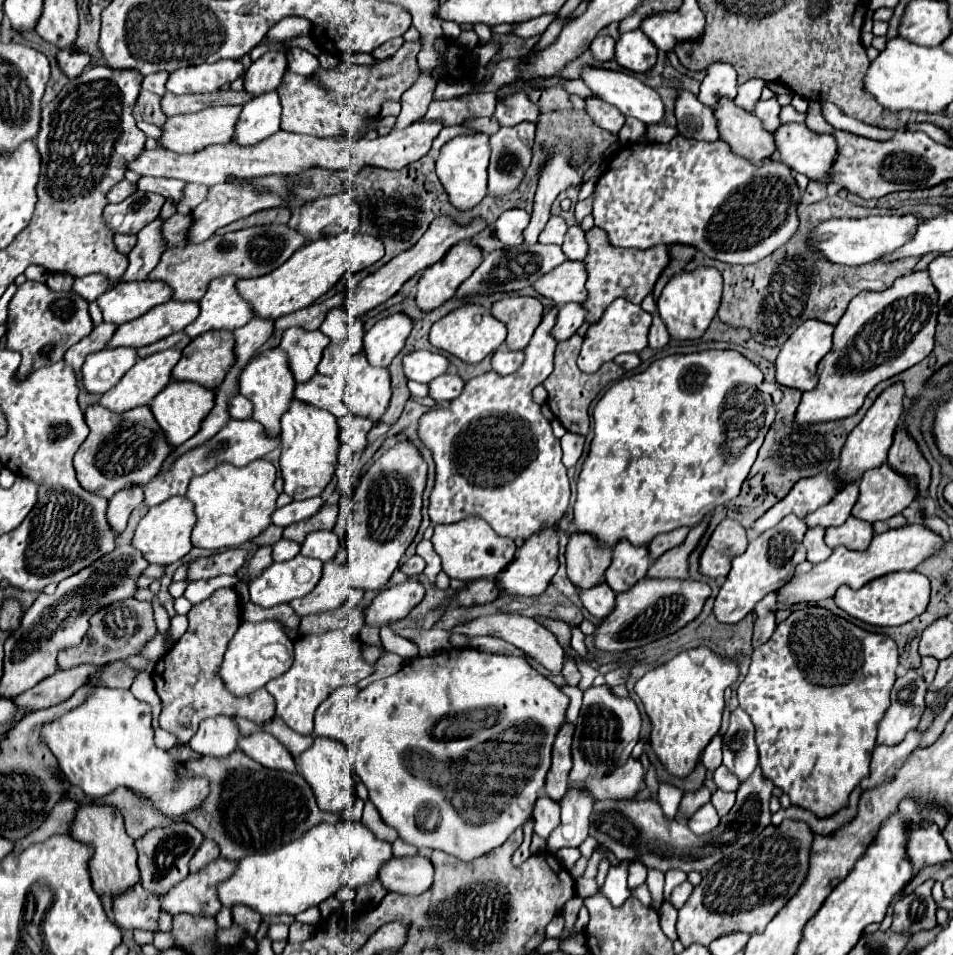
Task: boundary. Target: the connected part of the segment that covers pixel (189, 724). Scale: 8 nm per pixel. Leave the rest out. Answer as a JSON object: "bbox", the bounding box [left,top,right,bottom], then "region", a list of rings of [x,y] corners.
{"bbox":[151,589,275,743],"region":[[[219,589],[203,603],[197,603],[189,615],[189,629],[183,637],[157,661],[151,677],[155,683],[155,691],[161,697],[163,711],[159,715],[159,727],[179,737],[179,743],[189,743],[189,739],[197,733],[201,721],[217,715],[229,717],[245,717],[257,725],[265,725],[275,717],[275,701],[267,689],[257,689],[251,697],[235,699],[223,689],[223,683],[217,677],[219,661],[241,625],[241,607],[235,589]]]}

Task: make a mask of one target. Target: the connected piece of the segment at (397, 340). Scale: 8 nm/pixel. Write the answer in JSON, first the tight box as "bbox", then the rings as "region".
{"bbox":[363,313,411,367],"region":[[[395,313],[395,315],[389,315],[389,317],[377,321],[363,337],[363,355],[367,357],[369,365],[373,365],[373,367],[389,367],[393,357],[403,349],[409,333],[411,333],[411,319],[405,317],[405,313]]]}

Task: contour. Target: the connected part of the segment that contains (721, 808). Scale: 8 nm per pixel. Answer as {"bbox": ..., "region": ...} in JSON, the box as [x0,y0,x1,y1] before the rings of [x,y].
{"bbox":[711,789,735,817],"region":[[[717,789],[717,791],[713,793],[711,803],[717,807],[719,817],[723,817],[723,815],[727,815],[727,813],[731,811],[731,807],[733,807],[733,803],[735,803],[735,793],[725,793],[725,791],[719,791],[719,789]]]}

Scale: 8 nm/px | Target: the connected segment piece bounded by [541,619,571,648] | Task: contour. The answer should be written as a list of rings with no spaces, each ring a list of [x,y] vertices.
[[[543,619],[541,623],[557,637],[563,648],[571,647],[571,629],[569,629],[567,623],[563,623],[563,621],[551,621],[551,619]]]

